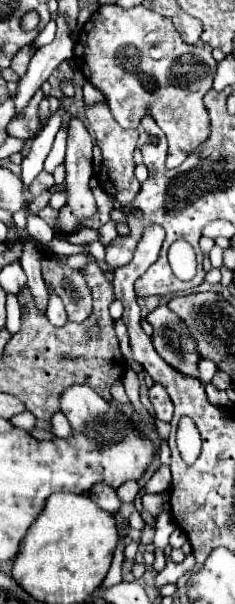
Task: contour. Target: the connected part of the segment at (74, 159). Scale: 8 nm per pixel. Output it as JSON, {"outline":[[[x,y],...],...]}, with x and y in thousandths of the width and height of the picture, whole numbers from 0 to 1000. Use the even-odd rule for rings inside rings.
{"outline":[[[315,195],[298,199],[298,209],[289,209],[289,238],[281,238],[281,318],[289,318],[289,338],[272,344],[255,344],[255,354],[238,361],[247,368],[247,377],[264,384],[315,384],[340,377],[340,368],[383,361],[400,351],[409,351],[409,338],[400,338],[400,325],[391,325],[391,315],[374,308],[391,288],[400,288],[400,278],[391,278],[391,228],[366,215],[366,209],[349,205],[349,199]]]}

